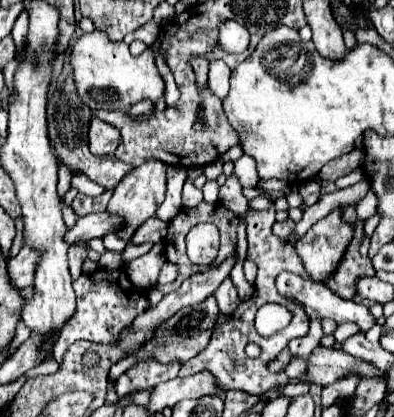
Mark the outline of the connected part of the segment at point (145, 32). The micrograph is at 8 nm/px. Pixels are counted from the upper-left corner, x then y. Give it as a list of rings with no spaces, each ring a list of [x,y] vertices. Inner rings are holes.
[[[152,19],[152,21],[148,21],[146,25],[142,25],[140,29],[136,29],[134,33],[128,33],[128,35],[124,37],[124,43],[130,45],[134,39],[140,39],[140,41],[144,41],[146,45],[152,45],[152,43],[156,41],[158,33],[160,33],[160,25]]]

